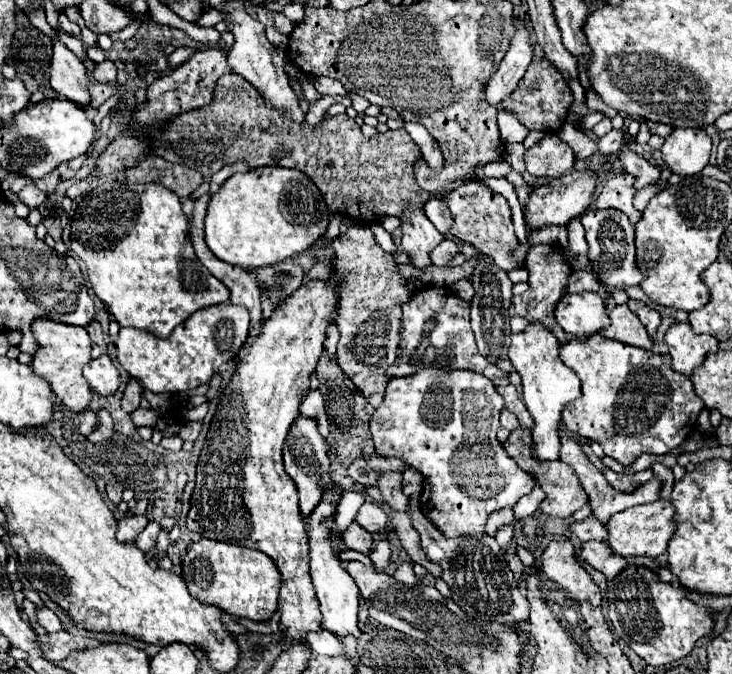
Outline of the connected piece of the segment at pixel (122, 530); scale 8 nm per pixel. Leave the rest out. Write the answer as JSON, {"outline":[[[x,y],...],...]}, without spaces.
{"outline":[[[127,515],[119,521],[119,531],[117,531],[117,539],[121,543],[135,543],[137,535],[145,529],[145,525],[149,523],[149,519],[145,515]]]}

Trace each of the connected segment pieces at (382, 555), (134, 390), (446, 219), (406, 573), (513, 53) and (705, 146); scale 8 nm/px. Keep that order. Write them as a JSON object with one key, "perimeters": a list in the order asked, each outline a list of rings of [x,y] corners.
{"perimeters":[[[[387,537],[379,539],[377,545],[375,545],[375,549],[369,553],[369,557],[373,561],[373,567],[377,571],[383,571],[389,565],[389,561],[391,561],[391,541]]],[[[131,379],[123,391],[123,399],[121,399],[121,407],[125,413],[133,413],[137,407],[139,407],[139,401],[141,401],[141,395],[143,395],[143,389],[139,385],[139,381]]],[[[431,197],[431,199],[423,205],[423,211],[425,211],[425,215],[431,219],[431,223],[435,223],[435,227],[437,227],[443,235],[449,233],[451,213],[449,213],[449,207],[447,207],[443,201],[437,201],[435,197]]],[[[405,561],[405,563],[401,563],[401,565],[395,569],[393,577],[395,577],[397,581],[401,581],[401,583],[409,585],[409,587],[411,587],[411,585],[415,585],[417,577],[415,577],[415,573],[413,573],[413,563],[411,563],[411,561]]],[[[517,21],[517,33],[511,39],[509,51],[503,57],[499,71],[489,79],[487,89],[485,89],[485,99],[491,107],[499,107],[505,97],[509,97],[515,89],[521,77],[525,75],[529,63],[533,57],[531,41],[529,41],[529,31],[525,29],[523,21]]],[[[699,127],[673,129],[673,133],[665,137],[661,153],[673,173],[697,175],[709,163],[711,137]]]]}

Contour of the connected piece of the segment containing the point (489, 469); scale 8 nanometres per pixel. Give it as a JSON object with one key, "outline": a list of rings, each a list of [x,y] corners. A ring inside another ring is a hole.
{"outline":[[[425,367],[425,369],[417,371],[415,375],[397,377],[395,381],[391,381],[391,383],[387,385],[383,403],[375,409],[375,413],[373,413],[371,421],[369,421],[377,455],[381,455],[381,457],[397,457],[397,459],[401,459],[403,463],[407,463],[409,467],[413,467],[413,469],[417,469],[417,471],[423,473],[425,485],[423,485],[423,493],[421,493],[421,511],[423,511],[425,517],[427,517],[443,535],[447,535],[447,537],[483,533],[489,513],[493,513],[495,509],[513,507],[523,495],[531,493],[531,489],[533,489],[533,485],[535,485],[533,477],[531,477],[529,473],[525,473],[523,469],[519,469],[517,463],[513,463],[513,459],[505,453],[503,445],[501,445],[501,443],[497,441],[497,437],[495,437],[495,433],[497,433],[497,429],[499,429],[499,413],[501,413],[501,409],[503,409],[503,397],[501,397],[499,391],[493,387],[493,383],[491,383],[489,379],[485,379],[485,375],[473,373],[473,371],[465,371],[465,369],[451,369],[451,371],[445,371],[445,369],[437,369],[437,367]]]}

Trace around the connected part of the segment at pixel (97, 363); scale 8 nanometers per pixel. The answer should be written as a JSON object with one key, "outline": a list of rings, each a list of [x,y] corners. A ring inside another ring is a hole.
{"outline":[[[101,355],[97,359],[91,359],[85,367],[83,367],[83,375],[87,379],[87,383],[91,385],[91,389],[99,395],[113,395],[119,389],[121,377],[117,367],[113,365],[109,355]]]}

